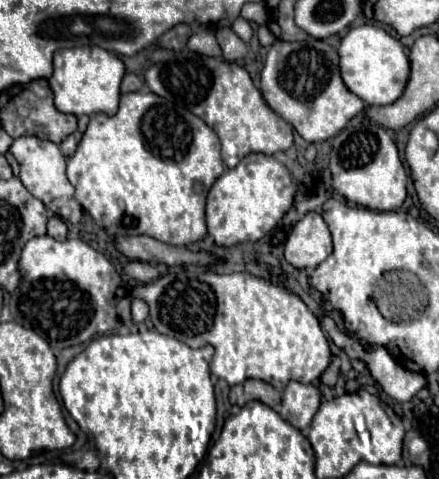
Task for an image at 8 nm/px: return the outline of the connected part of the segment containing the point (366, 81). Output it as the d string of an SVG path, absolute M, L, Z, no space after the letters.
M361 25L349 29L339 43L339 65L345 87L361 97L367 105L389 105L397 101L409 79L409 57L403 45L375 25Z

